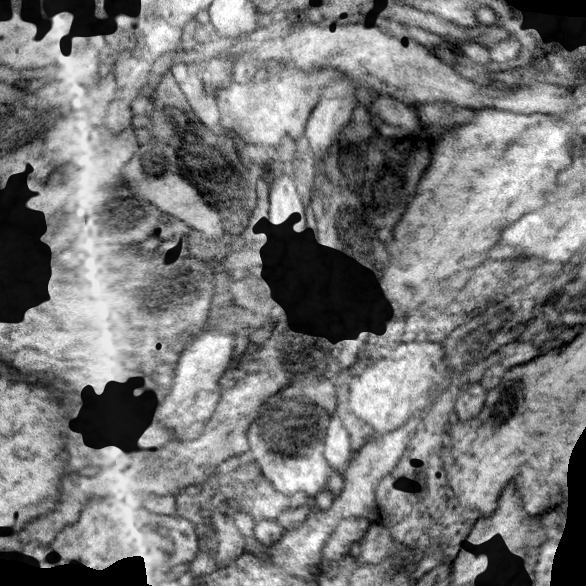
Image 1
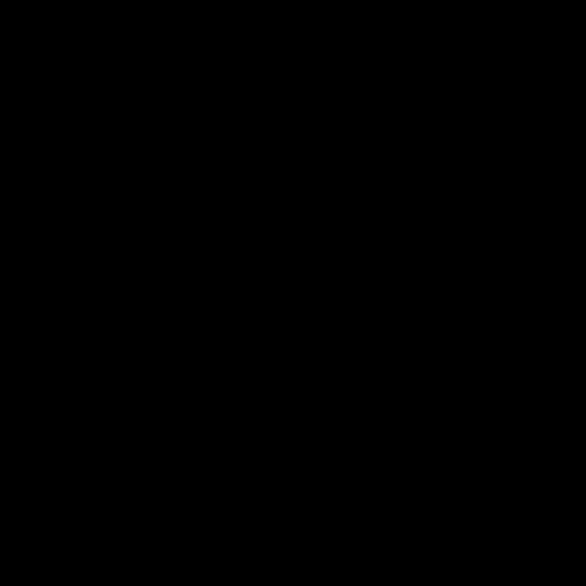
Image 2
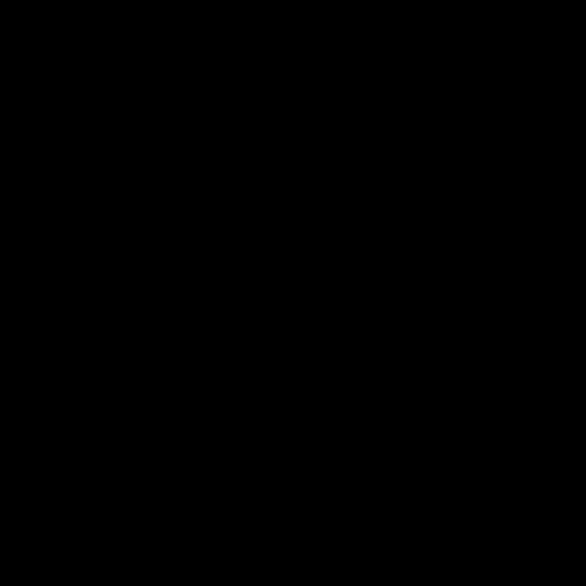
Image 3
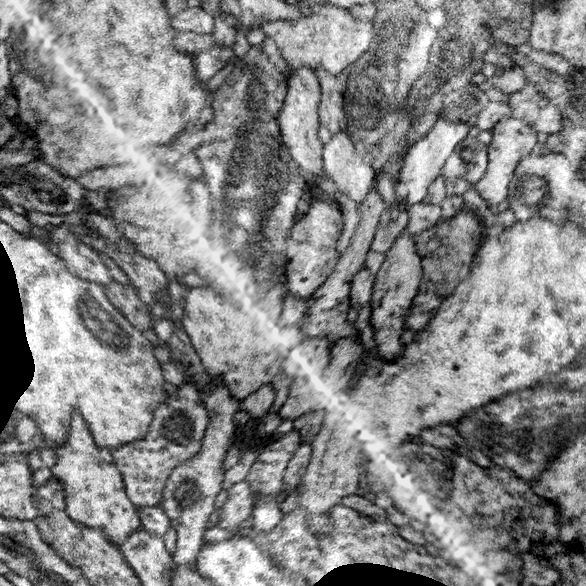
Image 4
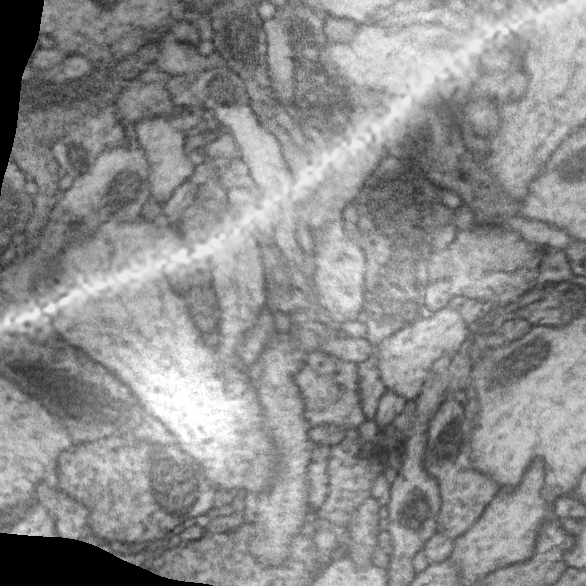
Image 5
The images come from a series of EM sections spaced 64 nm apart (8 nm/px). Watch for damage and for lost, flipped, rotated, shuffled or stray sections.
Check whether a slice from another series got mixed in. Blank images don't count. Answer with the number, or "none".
none

